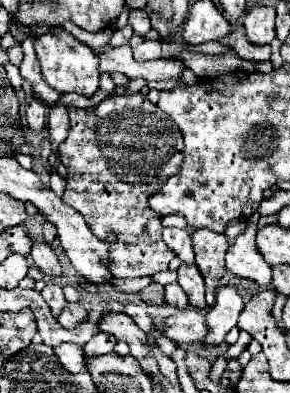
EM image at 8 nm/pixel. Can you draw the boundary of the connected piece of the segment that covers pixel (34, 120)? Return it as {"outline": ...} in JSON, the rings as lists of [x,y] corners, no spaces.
{"outline":[[[32,96],[30,98],[30,104],[26,106],[26,120],[28,120],[28,126],[36,132],[40,132],[46,124],[46,104],[44,100],[40,100],[38,96]]]}

